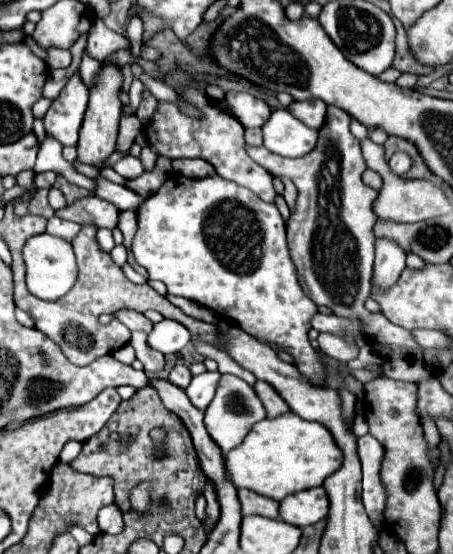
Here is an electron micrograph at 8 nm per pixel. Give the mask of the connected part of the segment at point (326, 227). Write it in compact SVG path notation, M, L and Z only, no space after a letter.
M328 106L326 124L320 128L318 144L316 148L302 156L302 158L282 158L278 154L272 154L264 146L250 146L244 144L248 156L256 160L260 166L264 166L272 176L290 176L292 182L298 188L294 210L290 212L290 218L286 222L288 232L288 248L292 254L292 260L298 268L298 280L304 288L304 292L314 300L316 306L326 306L332 310L332 314L340 318L358 318L362 322L362 330L366 340L372 346L390 346L396 354L400 354L402 360L416 360L424 362L424 348L418 346L412 332L396 328L390 324L382 314L370 314L364 308L364 296L370 294L372 288L372 266L374 266L374 222L376 214L372 210L374 200L378 198L378 192L362 182L362 172L366 170L366 162L362 158L360 142L350 132L350 116L336 106Z

